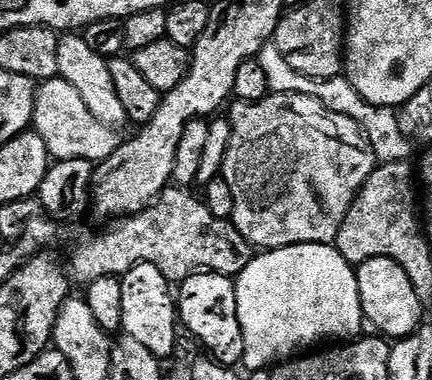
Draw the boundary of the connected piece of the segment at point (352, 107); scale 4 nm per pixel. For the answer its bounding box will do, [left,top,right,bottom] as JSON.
[258,43,414,163]

